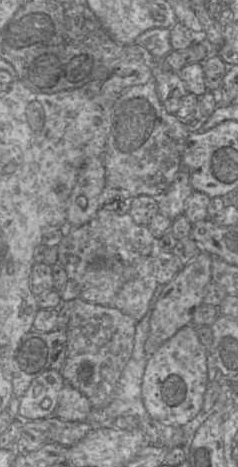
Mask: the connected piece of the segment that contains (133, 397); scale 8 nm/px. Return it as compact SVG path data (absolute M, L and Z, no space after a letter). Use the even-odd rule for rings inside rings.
M158 285L154 295L150 301L150 305L146 315L142 318L141 321L136 324L134 348L132 355L126 364L116 386L115 396L112 402L102 409L93 409L91 410L87 421L94 425L107 425L111 424L114 419L117 417L134 417L134 418L151 418L147 412L142 398L142 381L148 361L147 355L144 351L144 345L147 338L150 335L150 318L152 312L155 308L156 302L162 293L163 285Z

